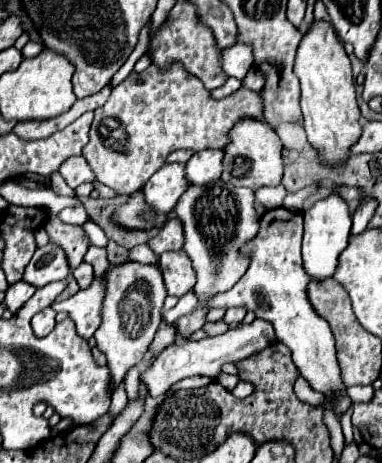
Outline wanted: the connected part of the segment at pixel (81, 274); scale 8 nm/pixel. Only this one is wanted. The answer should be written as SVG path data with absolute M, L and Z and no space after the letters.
M83 261L83 263L73 271L73 277L77 279L79 287L85 289L85 287L89 287L89 283L93 281L93 267L89 267L89 263Z

